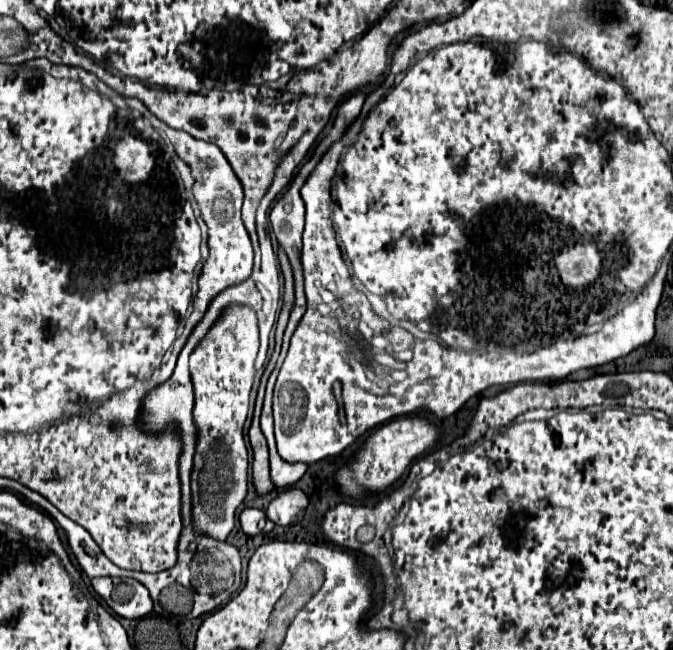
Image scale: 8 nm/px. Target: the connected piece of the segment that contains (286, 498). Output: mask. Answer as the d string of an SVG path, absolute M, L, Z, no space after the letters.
M285 489L285 491L279 491L279 497L271 501L265 513L275 525L287 527L303 519L305 507L307 507L307 495L303 491Z

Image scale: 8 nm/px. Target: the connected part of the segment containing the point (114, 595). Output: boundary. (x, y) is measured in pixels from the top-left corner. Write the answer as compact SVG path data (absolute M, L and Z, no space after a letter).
M97 577L91 581L93 589L105 603L125 619L141 619L153 611L153 601L145 587L129 577Z

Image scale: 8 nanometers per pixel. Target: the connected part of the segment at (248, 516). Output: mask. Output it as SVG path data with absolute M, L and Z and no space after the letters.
M247 507L247 509L241 513L239 521L241 521L243 533L249 535L249 537L261 535L261 533L265 533L265 531L269 529L269 519L267 519L265 513L259 511L259 509L249 509L249 507Z

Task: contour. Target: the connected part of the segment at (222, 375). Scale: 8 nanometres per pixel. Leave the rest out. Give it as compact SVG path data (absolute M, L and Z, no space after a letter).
M247 305L227 307L217 319L217 323L209 329L205 339L195 347L189 357L189 373L195 391L195 407L193 407L193 423L197 431L197 445L193 457L191 471L191 513L193 513L193 529L199 535L213 537L217 541L225 541L235 525L235 509L241 505L248 492L247 447L243 441L243 425L249 409L249 391L255 377L255 357L259 349L259 327L257 315Z

